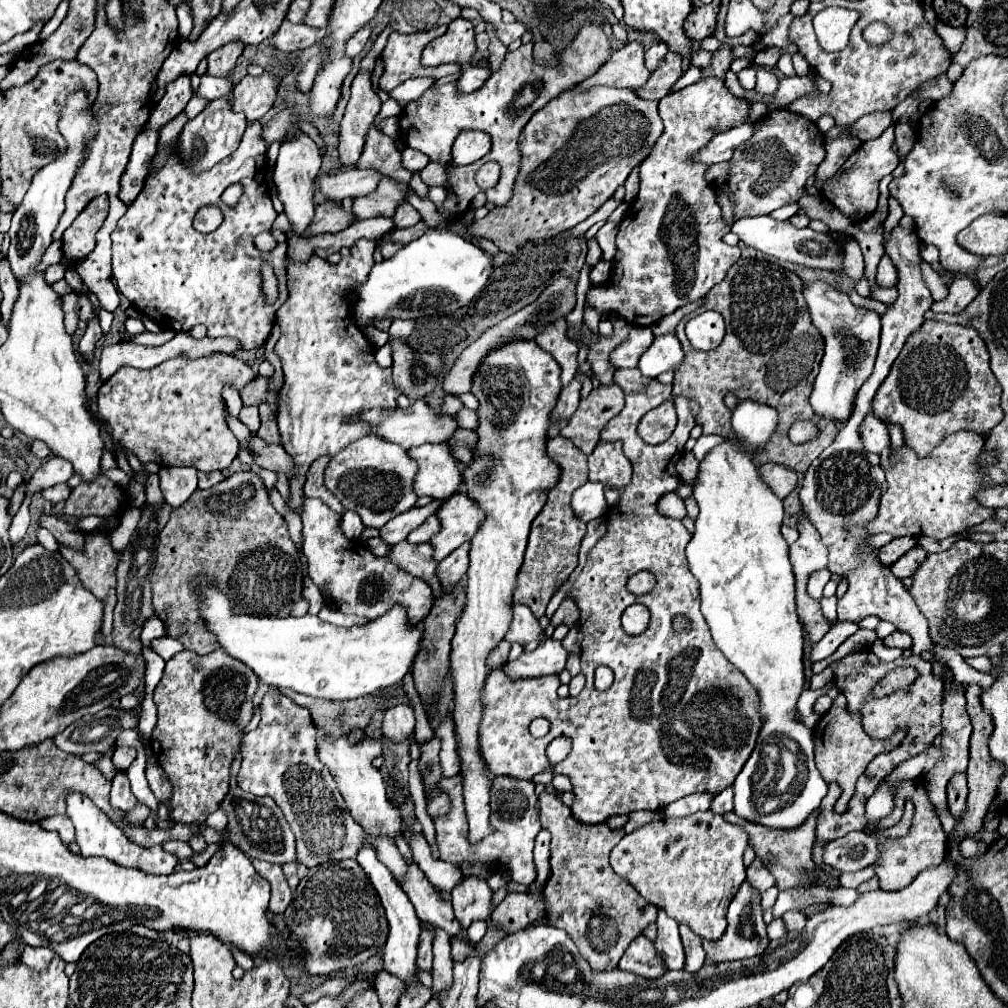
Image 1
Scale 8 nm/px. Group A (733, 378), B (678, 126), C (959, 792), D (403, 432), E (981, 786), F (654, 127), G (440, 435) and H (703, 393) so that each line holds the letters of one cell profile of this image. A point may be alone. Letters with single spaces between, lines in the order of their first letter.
A H
B
C
D G
E
F

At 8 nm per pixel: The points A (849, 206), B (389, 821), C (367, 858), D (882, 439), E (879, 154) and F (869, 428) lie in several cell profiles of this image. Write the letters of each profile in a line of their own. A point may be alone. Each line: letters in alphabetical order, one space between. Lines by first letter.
A E
B
C
D F

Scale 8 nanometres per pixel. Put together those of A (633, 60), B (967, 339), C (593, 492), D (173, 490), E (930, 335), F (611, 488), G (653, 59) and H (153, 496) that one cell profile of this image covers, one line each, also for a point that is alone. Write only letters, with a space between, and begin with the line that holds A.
A
B E
C
D
F
G
H

